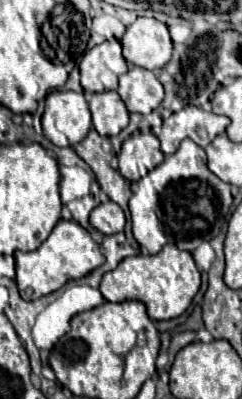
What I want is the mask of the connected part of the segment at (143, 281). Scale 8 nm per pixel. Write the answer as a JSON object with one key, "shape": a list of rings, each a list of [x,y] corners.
{"shape":[[[165,244],[161,252],[153,256],[131,256],[121,260],[121,264],[107,272],[101,280],[101,294],[109,302],[123,302],[123,300],[139,300],[145,304],[147,314],[151,320],[171,320],[181,316],[187,306],[191,304],[193,296],[197,294],[201,284],[199,270],[193,262],[193,256],[189,252],[179,250],[173,244]]]}

